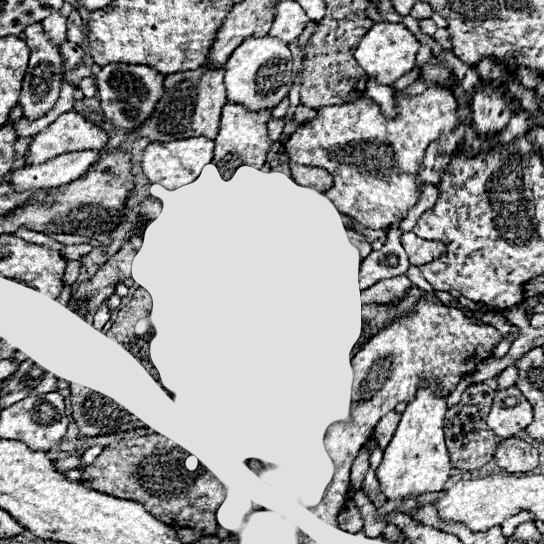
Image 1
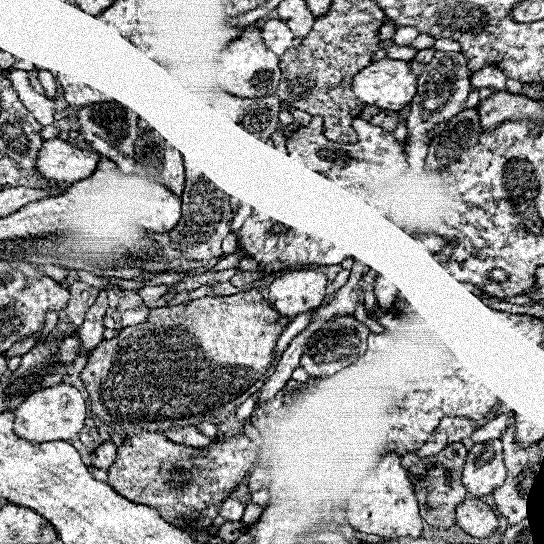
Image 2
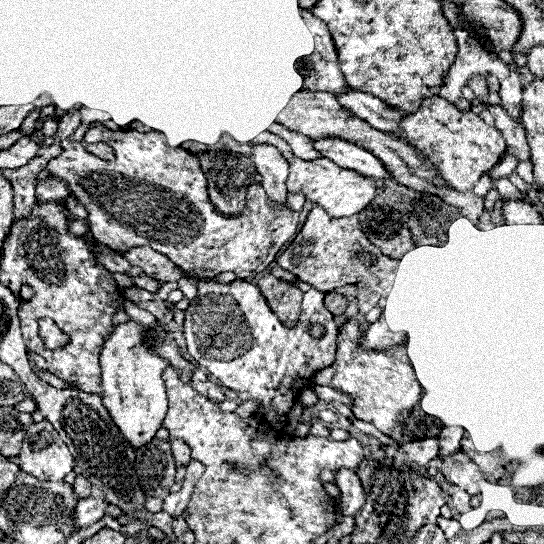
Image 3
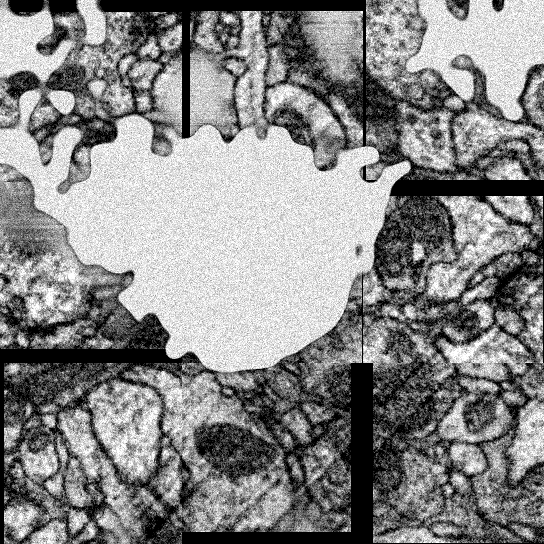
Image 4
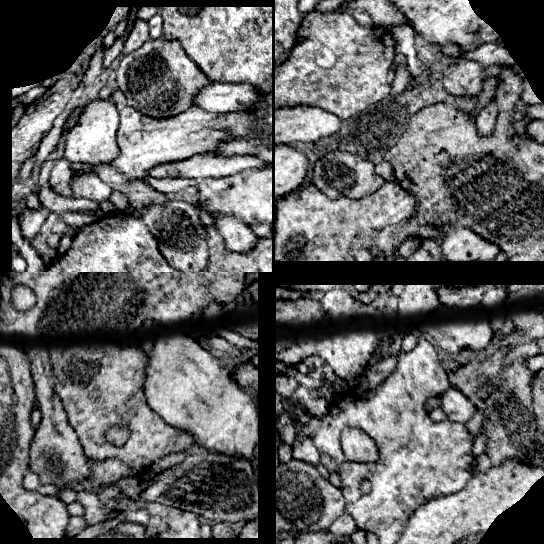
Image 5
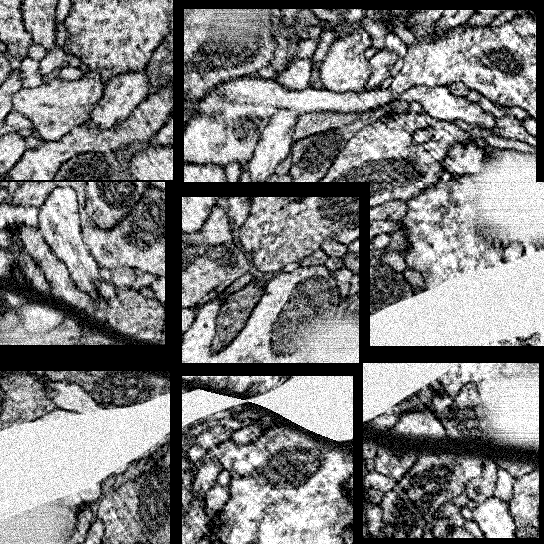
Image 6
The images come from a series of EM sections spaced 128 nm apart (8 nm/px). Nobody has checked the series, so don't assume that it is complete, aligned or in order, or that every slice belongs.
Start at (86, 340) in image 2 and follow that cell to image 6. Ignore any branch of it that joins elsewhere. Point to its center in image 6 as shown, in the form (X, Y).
(40, 319)

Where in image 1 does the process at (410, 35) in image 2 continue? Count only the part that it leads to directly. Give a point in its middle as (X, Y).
(404, 2)

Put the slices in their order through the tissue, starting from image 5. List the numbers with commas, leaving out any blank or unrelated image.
5, 3, 6, 4, 1, 2

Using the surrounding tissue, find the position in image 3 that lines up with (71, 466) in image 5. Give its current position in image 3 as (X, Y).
(3, 330)

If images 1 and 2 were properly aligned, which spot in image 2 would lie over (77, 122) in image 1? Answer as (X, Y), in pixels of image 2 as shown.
(56, 153)

